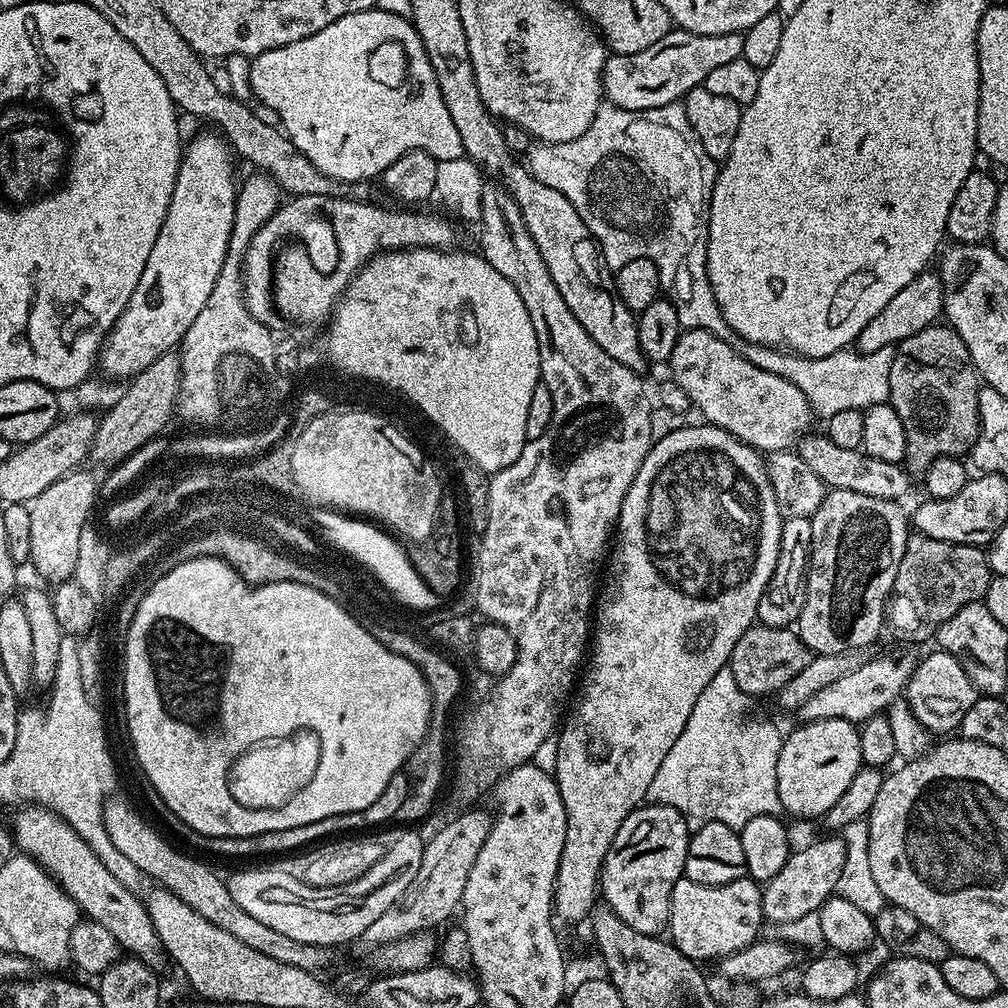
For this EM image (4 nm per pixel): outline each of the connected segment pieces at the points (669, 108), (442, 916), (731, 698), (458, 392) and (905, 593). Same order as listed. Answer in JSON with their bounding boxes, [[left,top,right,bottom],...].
[[526,102,729,337],[358,806,493,950],[648,669,784,830],[326,248,540,474],[887,535,992,641]]

